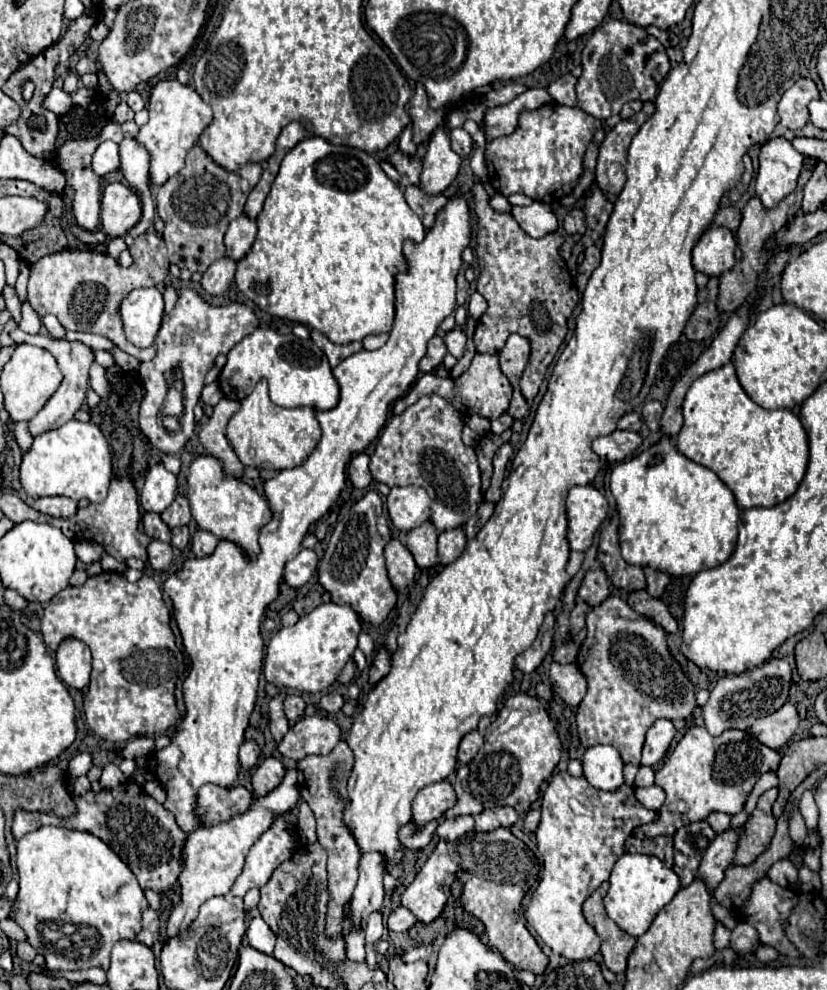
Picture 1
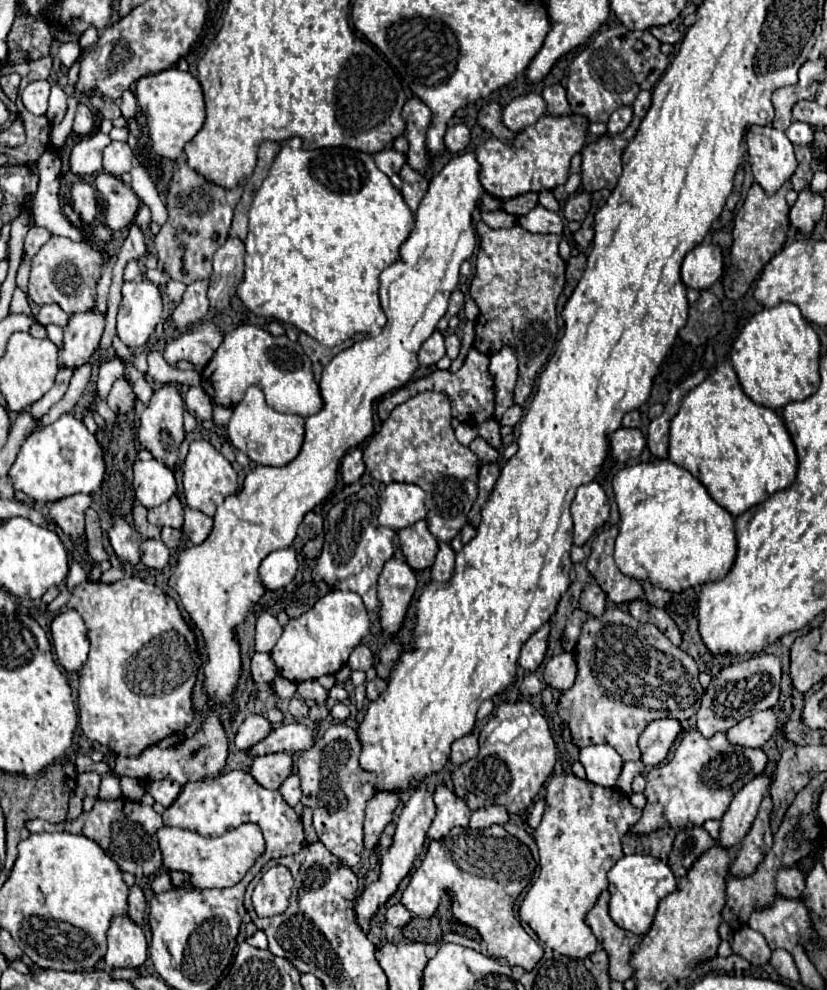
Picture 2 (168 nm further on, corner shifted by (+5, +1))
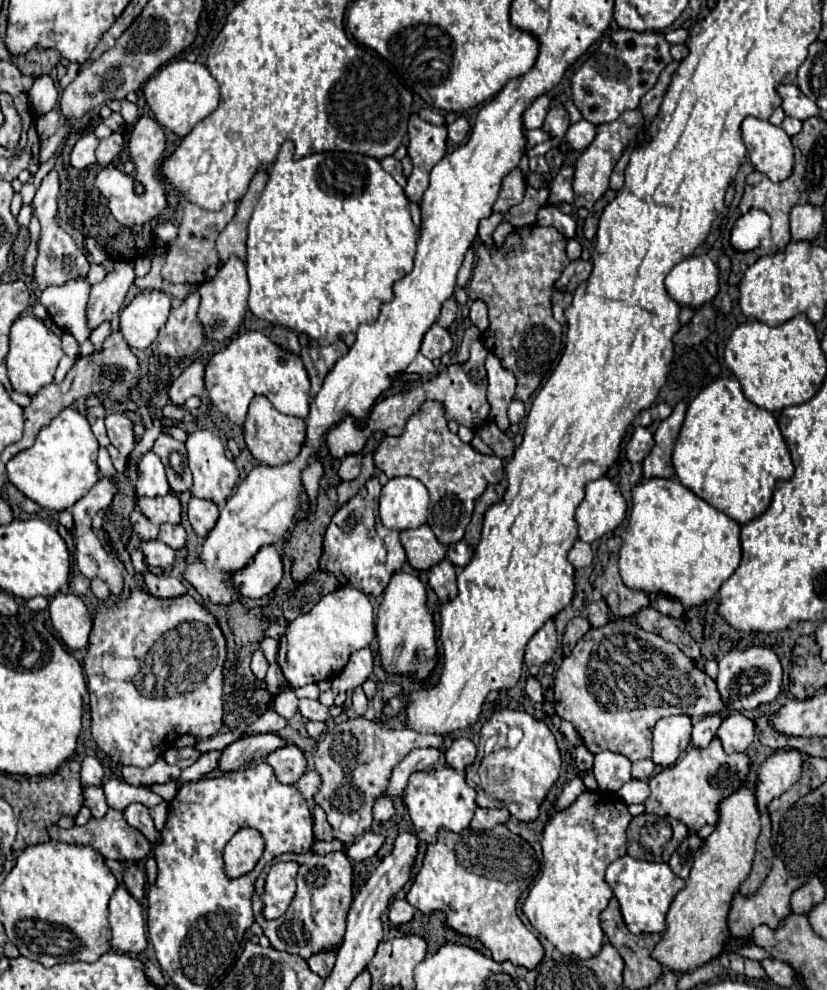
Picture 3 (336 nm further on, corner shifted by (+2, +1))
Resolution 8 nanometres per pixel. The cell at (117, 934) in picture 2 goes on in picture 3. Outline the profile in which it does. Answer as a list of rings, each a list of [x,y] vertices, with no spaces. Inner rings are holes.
[[[123,883],[117,885],[109,901],[109,923],[113,929],[111,945],[119,951],[137,955],[147,947],[143,909]]]

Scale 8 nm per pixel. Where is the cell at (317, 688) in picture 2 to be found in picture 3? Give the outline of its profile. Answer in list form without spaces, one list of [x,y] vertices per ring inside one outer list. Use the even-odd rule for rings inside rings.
[[[365,647],[365,649],[351,655],[351,659],[345,665],[343,673],[331,681],[331,689],[323,692],[319,697],[319,701],[327,707],[333,705],[335,695],[339,691],[351,691],[351,689],[363,685],[371,671],[373,671],[373,653],[371,653],[371,649]]]

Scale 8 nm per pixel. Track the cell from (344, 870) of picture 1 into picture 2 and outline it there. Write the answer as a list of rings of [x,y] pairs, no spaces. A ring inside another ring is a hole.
[[[332,725],[314,747],[298,757],[298,777],[302,789],[302,805],[314,811],[314,829],[324,847],[348,869],[356,869],[362,855],[362,823],[368,799],[374,795],[374,773],[366,773],[358,765],[360,741],[356,729],[348,725]]]

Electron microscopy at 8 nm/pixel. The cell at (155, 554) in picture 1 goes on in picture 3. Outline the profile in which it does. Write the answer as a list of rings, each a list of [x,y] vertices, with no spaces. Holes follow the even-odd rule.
[[[159,539],[143,541],[141,543],[141,551],[145,555],[145,563],[151,565],[151,567],[167,569],[175,561],[175,551],[171,547],[167,547],[165,543],[161,543]]]

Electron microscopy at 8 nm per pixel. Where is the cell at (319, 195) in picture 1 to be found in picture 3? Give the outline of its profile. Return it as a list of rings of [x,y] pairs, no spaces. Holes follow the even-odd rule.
[[[285,141],[281,145],[279,155],[269,169],[269,181],[267,181],[267,185],[265,185],[265,189],[255,205],[253,217],[249,221],[249,239],[247,239],[247,275],[249,275],[249,285],[251,285],[249,309],[255,317],[259,317],[263,321],[305,333],[305,335],[313,337],[319,345],[331,345],[331,343],[345,339],[345,335],[355,333],[361,323],[373,323],[379,317],[381,305],[391,301],[393,283],[411,271],[411,265],[415,259],[415,249],[417,249],[417,229],[411,221],[409,199],[405,197],[403,187],[389,173],[385,173],[381,169],[377,159],[367,157],[367,155],[359,155],[359,153],[329,151],[327,155],[313,153],[313,155],[307,155],[307,157],[295,161],[293,151],[295,151],[295,147],[291,141]]]

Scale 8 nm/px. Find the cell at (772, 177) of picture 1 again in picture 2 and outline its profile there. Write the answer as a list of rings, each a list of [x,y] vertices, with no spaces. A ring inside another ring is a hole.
[[[750,127],[746,145],[754,181],[768,195],[776,193],[798,169],[792,143],[786,133],[774,127]]]

